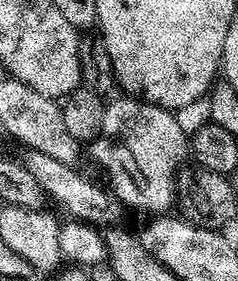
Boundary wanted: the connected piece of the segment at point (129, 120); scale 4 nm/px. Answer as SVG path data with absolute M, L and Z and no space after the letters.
M130 96L108 101L103 112L103 133L90 143L89 150L107 173L110 189L120 203L139 210L155 210L151 212L167 212L170 206L172 209L173 179L183 157L186 159L189 154L189 136L181 132L181 124L177 124L172 111Z

